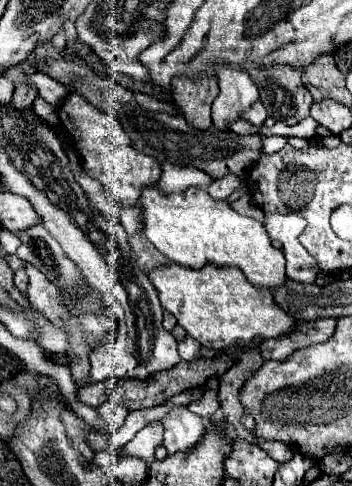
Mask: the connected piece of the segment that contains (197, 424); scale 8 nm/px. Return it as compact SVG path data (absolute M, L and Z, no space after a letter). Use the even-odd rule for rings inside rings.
M173 406L161 420L165 428L165 448L169 454L195 446L205 436L205 422L201 416L187 410L187 406Z

